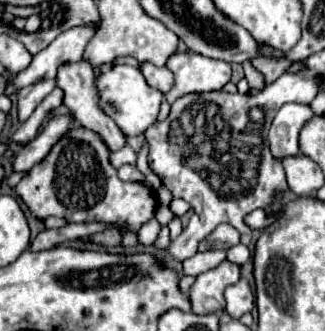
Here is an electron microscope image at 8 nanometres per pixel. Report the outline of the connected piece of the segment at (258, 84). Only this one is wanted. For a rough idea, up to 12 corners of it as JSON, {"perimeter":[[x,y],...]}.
{"perimeter":[[245,63],[245,79],[253,91],[261,91],[263,75]]}

